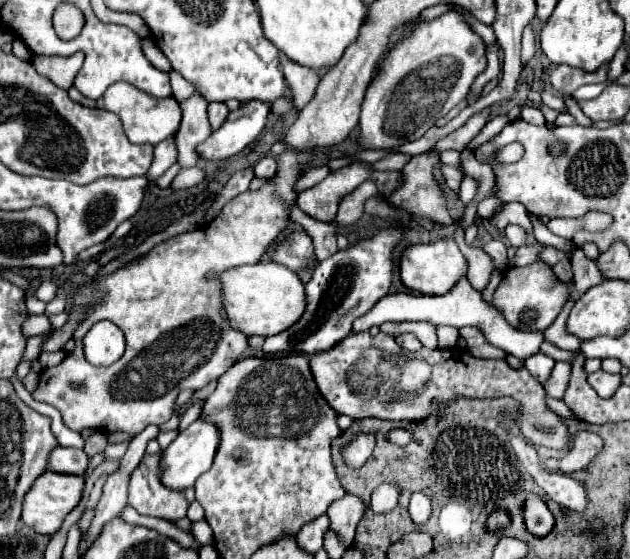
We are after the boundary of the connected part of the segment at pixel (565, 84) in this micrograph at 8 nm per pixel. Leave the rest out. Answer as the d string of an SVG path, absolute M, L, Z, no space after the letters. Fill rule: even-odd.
M559 65L553 69L551 73L551 85L555 87L555 91L559 95L573 95L573 91L581 85L587 85L587 83L603 83L607 81L607 73L609 73L609 65L601 65L597 71L589 73L585 69L577 69L577 67L569 67L569 65Z

